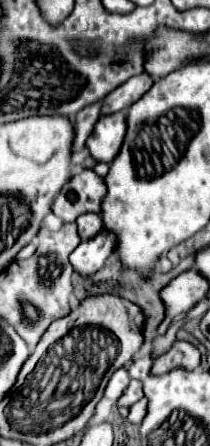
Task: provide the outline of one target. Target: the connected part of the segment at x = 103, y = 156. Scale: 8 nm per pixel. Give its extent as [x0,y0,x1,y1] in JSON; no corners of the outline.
[86,112,124,162]

